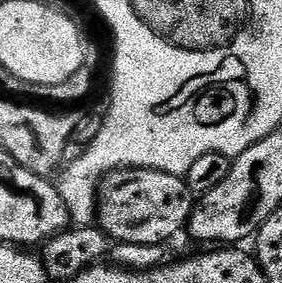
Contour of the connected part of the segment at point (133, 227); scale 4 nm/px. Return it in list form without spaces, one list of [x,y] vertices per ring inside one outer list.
[[[143,167],[123,169],[103,178],[96,200],[96,223],[115,244],[131,243],[134,247],[154,247],[157,243],[168,242],[181,231],[183,234],[184,228],[189,224],[190,215],[194,212],[195,202],[196,196],[188,189],[186,180],[181,175]]]

